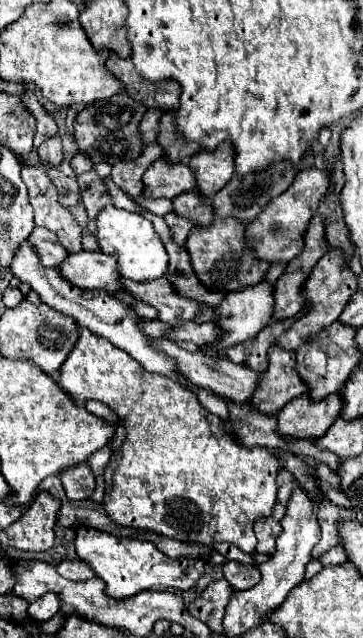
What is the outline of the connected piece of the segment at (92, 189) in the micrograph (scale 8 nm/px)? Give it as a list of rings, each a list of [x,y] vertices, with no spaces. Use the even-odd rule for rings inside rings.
[[[89,170],[81,176],[77,176],[77,184],[79,184],[79,194],[81,194],[81,202],[85,204],[87,208],[87,214],[89,214],[89,232],[93,234],[95,232],[95,214],[99,214],[99,210],[107,204],[111,204],[111,198],[105,190],[105,186],[101,184],[101,178]]]

